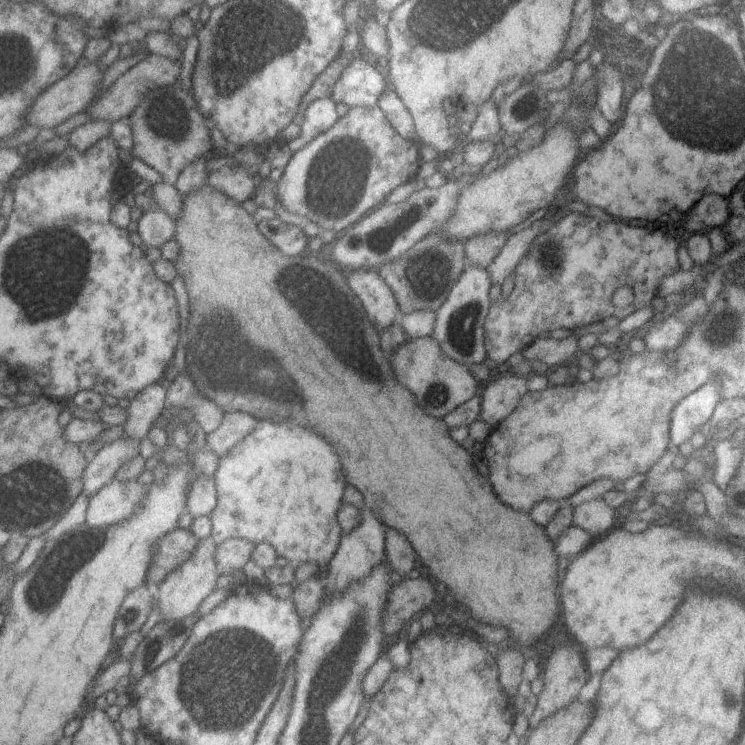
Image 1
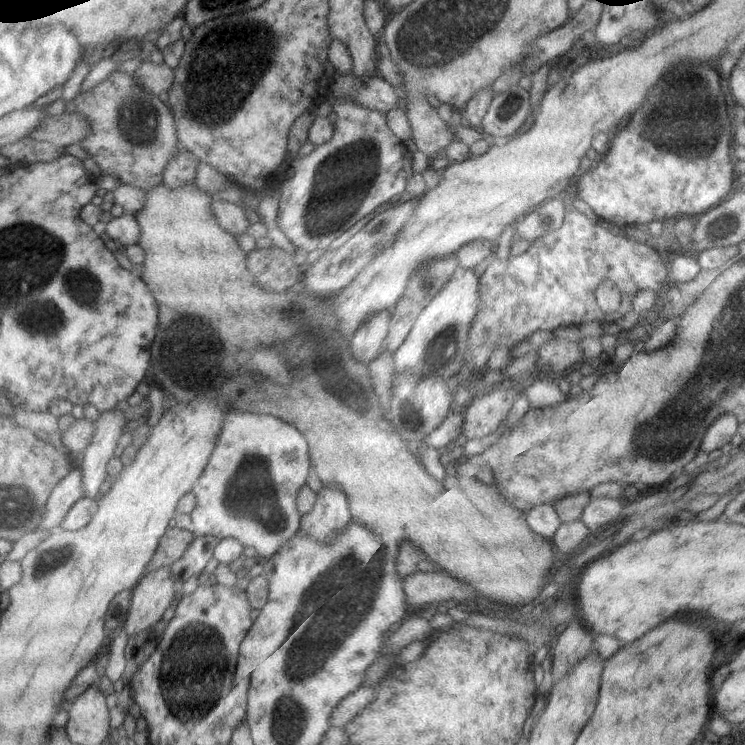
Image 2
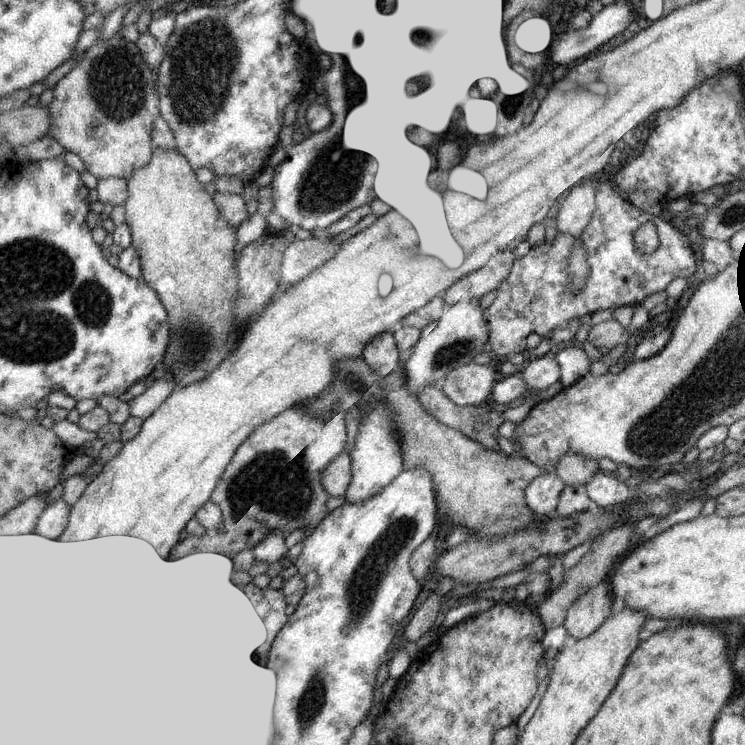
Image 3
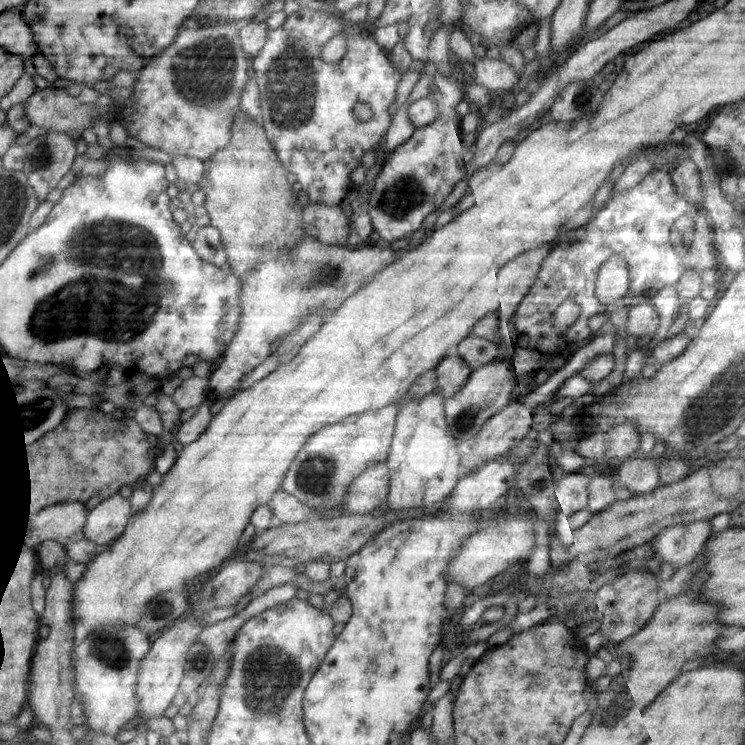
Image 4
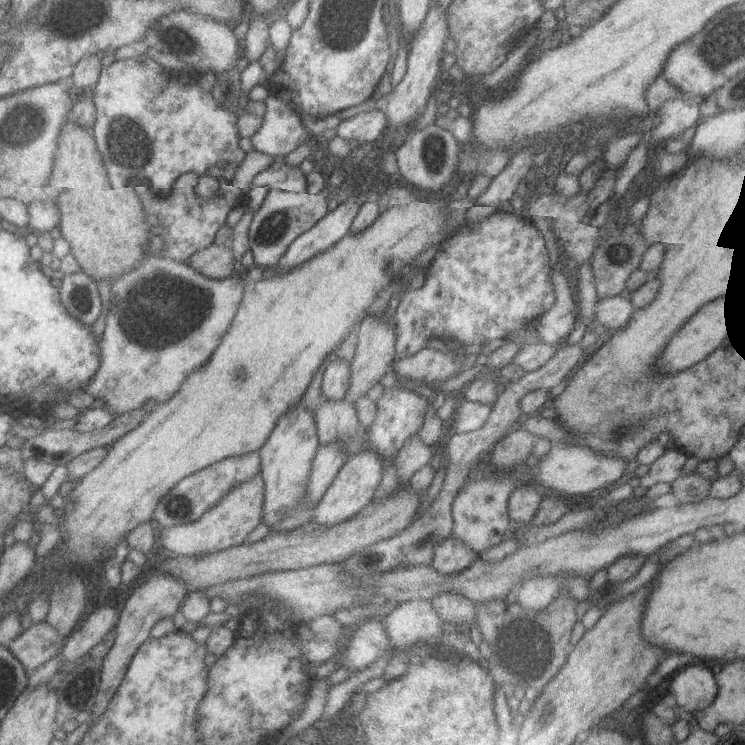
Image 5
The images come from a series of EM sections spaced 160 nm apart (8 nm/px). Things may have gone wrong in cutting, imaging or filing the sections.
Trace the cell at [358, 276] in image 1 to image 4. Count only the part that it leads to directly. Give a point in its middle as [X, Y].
[452, 374]

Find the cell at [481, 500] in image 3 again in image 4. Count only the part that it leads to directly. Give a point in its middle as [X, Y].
[425, 464]

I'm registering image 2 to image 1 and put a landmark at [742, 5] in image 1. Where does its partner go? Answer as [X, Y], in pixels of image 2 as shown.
[723, 25]

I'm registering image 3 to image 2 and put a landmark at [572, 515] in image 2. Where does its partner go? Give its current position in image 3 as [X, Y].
[581, 494]

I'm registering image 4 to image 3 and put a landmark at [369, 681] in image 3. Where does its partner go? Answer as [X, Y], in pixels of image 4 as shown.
[418, 697]

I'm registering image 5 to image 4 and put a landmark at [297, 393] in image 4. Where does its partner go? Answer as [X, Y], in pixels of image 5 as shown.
[175, 433]

